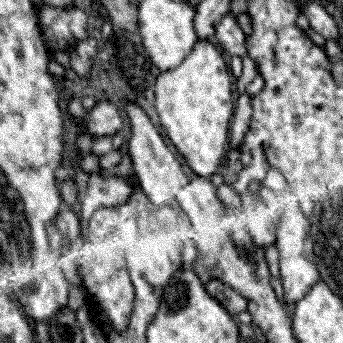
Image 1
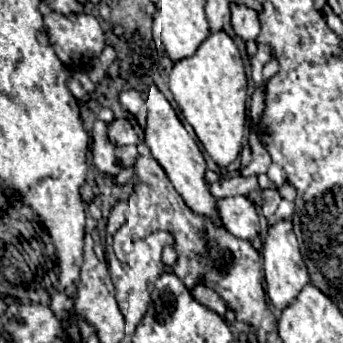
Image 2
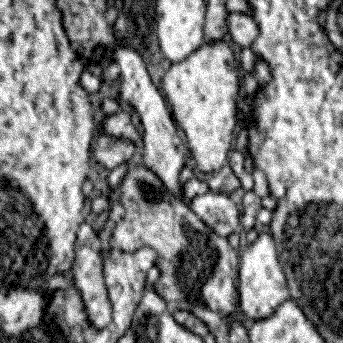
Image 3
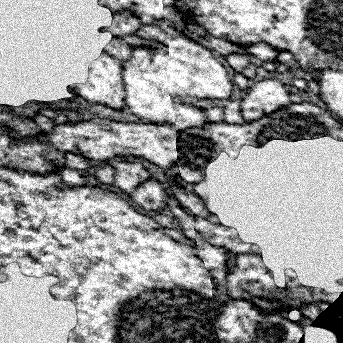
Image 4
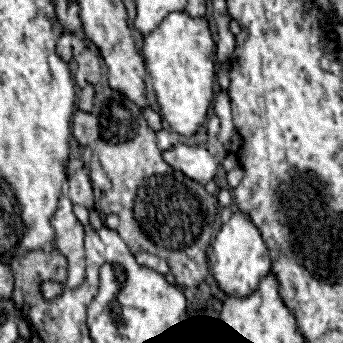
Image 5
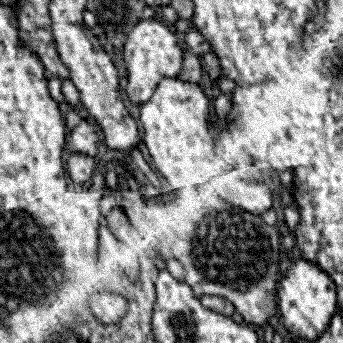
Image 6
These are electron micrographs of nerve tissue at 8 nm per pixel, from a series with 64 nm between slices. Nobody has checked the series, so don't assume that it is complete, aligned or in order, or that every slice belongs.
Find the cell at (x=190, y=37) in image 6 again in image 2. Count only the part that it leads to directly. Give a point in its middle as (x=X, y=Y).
(x=245, y=20)

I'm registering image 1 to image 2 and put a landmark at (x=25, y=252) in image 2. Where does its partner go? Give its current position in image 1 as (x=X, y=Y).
(x=1, y=236)

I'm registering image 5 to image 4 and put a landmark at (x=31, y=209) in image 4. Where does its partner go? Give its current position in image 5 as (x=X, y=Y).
(x=21, y=24)

